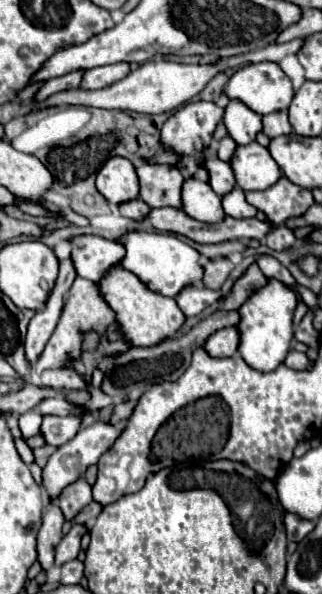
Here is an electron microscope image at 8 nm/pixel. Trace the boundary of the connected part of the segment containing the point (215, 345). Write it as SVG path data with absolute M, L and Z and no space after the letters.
M226 327L226 329L220 329L220 331L212 333L206 339L204 349L212 357L232 357L238 349L238 331L236 331L236 327Z

